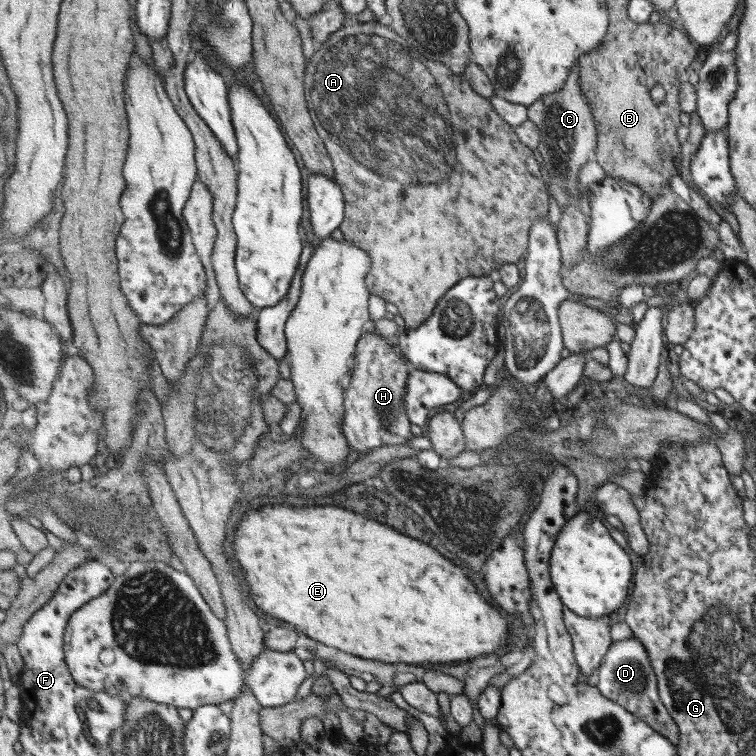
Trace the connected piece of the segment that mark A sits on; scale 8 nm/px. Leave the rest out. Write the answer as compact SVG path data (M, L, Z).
M359 20L345 23L339 31L321 43L321 46L316 47L308 61L306 88L309 110L315 120L316 129L328 147L336 170L335 180L341 186L344 195L345 221L340 227L343 237L351 244L357 244L357 247L369 252L369 256L373 256L373 270L368 276L368 288L371 294L398 307L399 314L407 322L407 329L415 331L425 320L429 320L437 304L456 287L457 283L461 282L461 279L487 277L491 270L499 271L504 264L518 263L525 254L528 254L533 226L540 219L545 219L551 208L552 196L549 195L548 186L543 180L545 171L542 164L537 162L533 149L523 144L517 136L516 127L505 121L493 107L491 100L477 93L464 75L453 72L443 62L429 60L423 56L391 26L379 24L379 21L375 20L369 22Z

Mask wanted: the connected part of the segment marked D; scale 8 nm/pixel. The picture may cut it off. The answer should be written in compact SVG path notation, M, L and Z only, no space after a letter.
M636 637L628 640L613 642L612 647L605 652L604 663L598 669L598 687L601 693L624 709L628 709L637 719L646 721L661 736L677 746L679 740L678 728L675 721L669 716L667 707L660 700L659 690L656 686L656 674L652 670L648 652Z

